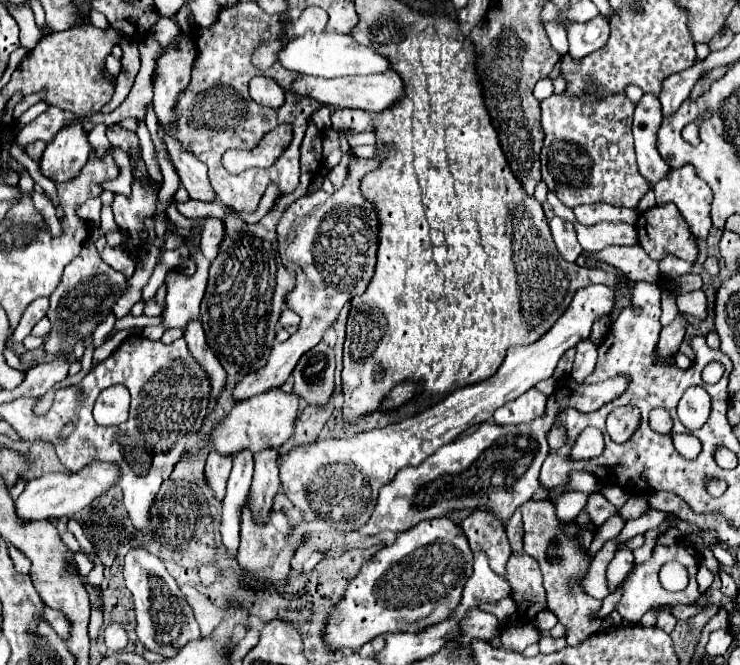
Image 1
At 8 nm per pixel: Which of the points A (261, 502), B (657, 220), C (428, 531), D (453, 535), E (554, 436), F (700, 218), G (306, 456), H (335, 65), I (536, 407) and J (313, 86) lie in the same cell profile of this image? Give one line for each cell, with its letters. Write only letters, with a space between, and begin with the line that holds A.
A
B
C D
E
F
G
H
I
J

